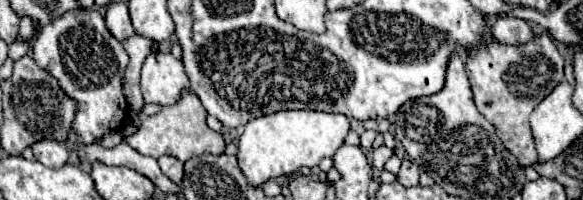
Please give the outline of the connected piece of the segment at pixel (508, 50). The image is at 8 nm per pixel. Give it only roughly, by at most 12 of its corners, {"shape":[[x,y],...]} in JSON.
{"shape":[[549,34],[469,52],[479,112],[521,166],[529,114],[563,80]]}

